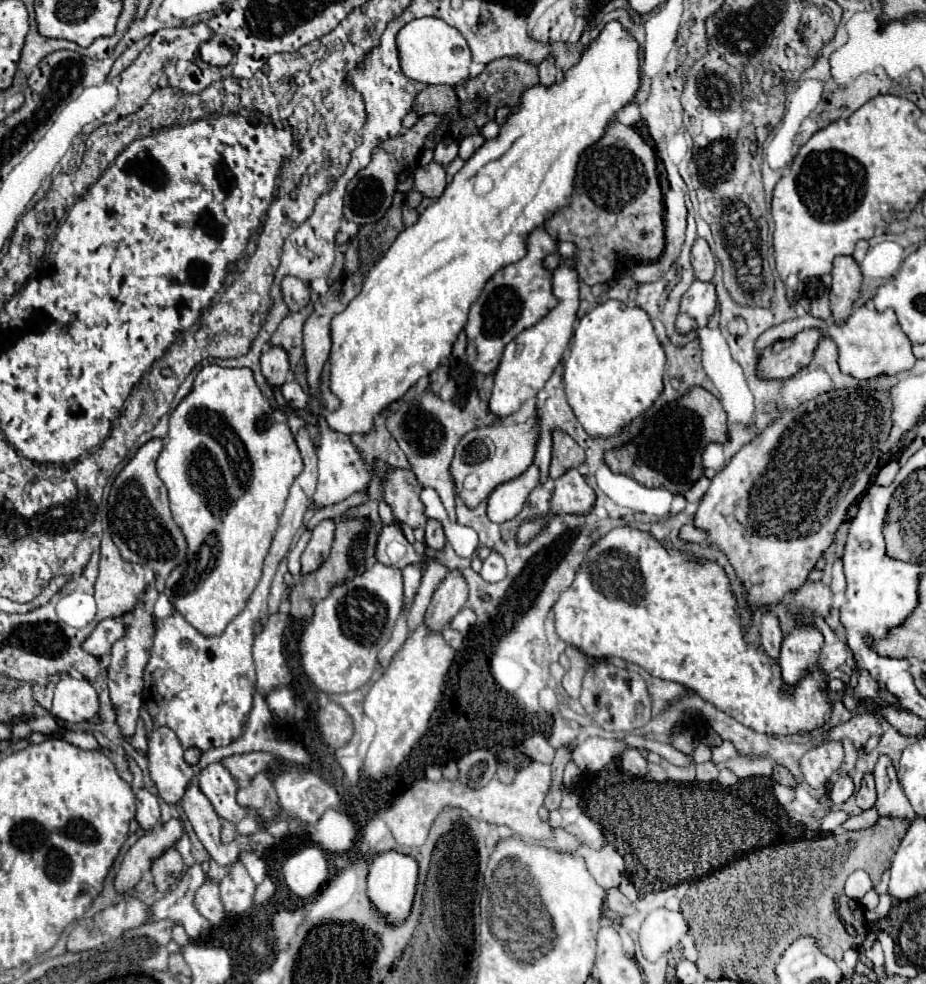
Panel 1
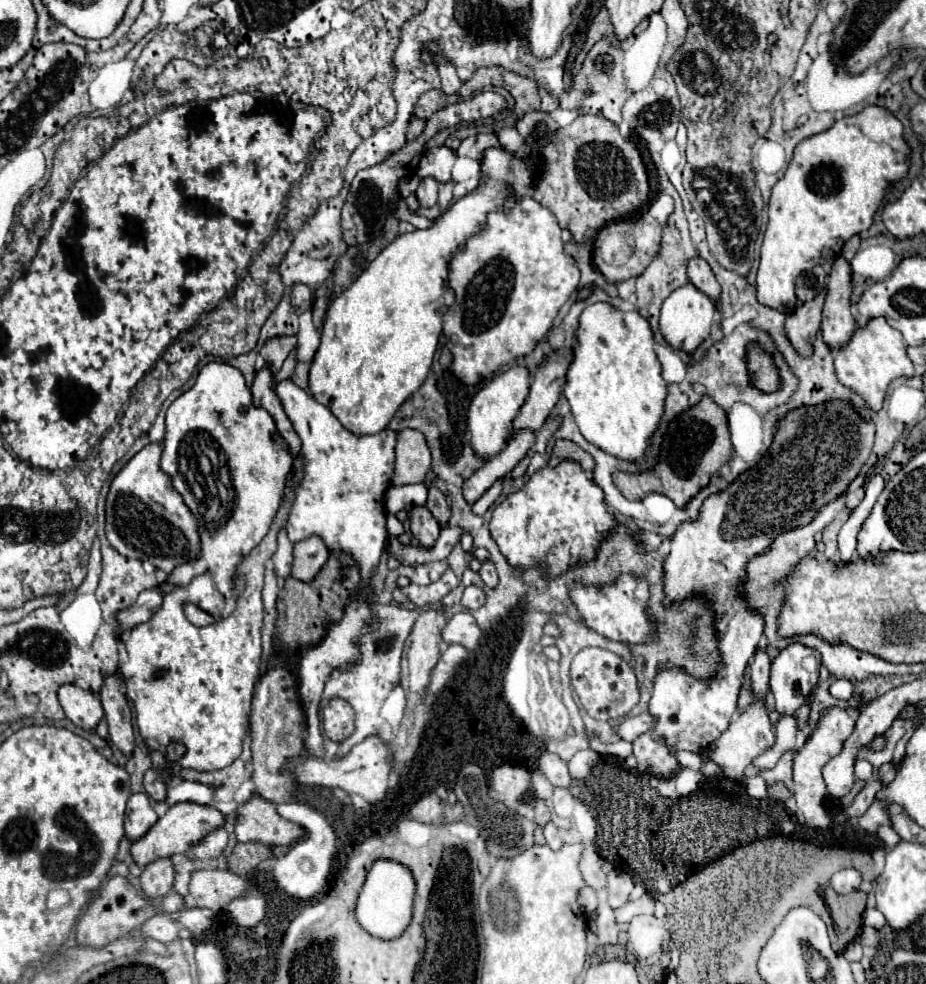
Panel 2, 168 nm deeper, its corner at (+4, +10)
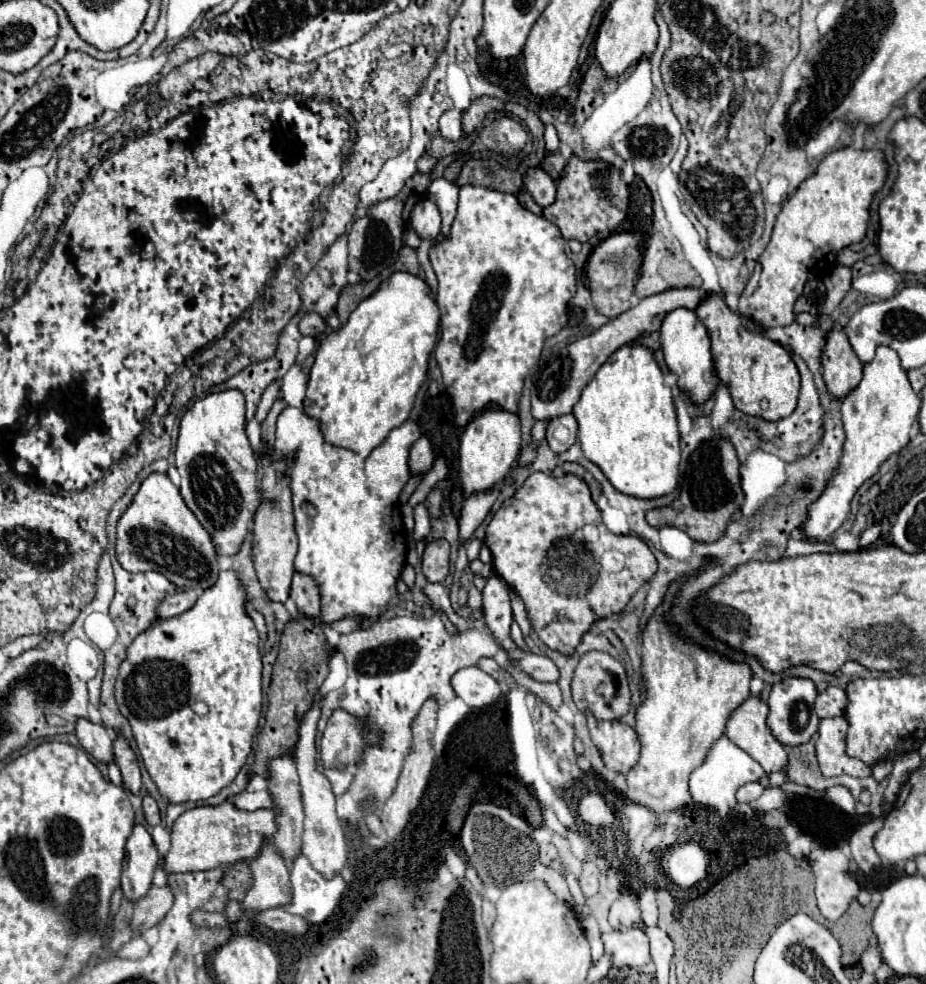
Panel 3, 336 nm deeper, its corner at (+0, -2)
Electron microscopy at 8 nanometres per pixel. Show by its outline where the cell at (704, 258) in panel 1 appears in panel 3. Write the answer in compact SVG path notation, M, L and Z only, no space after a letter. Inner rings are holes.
M710 294L698 308L698 318L708 328L712 342L712 356L716 362L716 372L720 384L730 390L734 406L750 416L776 422L794 412L800 390L800 374L790 356L778 342L770 340L762 328L750 330L744 326L742 316L732 312L724 298Z

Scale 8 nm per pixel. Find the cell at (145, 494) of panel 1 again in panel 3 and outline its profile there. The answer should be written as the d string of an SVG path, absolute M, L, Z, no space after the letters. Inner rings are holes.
M150 474L118 522L116 558L122 568L128 572L146 572L152 568L164 574L178 588L206 590L212 588L218 576L216 556L212 536L208 536L184 504L172 480L166 474Z

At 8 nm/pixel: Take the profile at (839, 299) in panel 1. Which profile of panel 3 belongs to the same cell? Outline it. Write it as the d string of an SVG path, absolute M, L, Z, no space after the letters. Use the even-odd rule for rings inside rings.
M832 330L822 350L822 376L832 398L840 400L856 388L862 376L862 362L852 352L844 330Z

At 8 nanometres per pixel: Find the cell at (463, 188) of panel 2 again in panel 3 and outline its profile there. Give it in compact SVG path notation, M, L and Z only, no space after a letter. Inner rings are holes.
M462 186L452 234L446 240L434 242L430 260L440 284L436 302L442 316L442 338L434 348L434 356L454 402L456 426L466 426L472 416L494 406L518 412L524 378L538 364L544 340L566 326L568 300L576 292L576 270L564 252L560 230L520 206L514 194Z

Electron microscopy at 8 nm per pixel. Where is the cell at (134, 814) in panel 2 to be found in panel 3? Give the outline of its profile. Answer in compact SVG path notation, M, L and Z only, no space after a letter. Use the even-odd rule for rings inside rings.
M134 826L122 864L122 894L126 900L136 902L148 894L152 886L152 874L158 864L156 846L144 826Z

